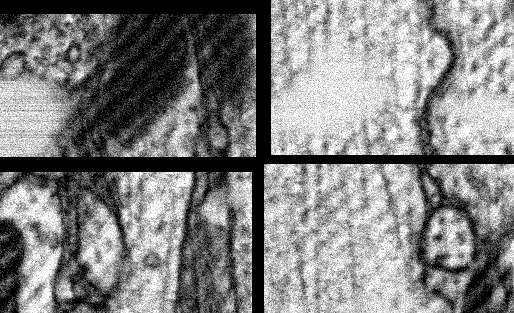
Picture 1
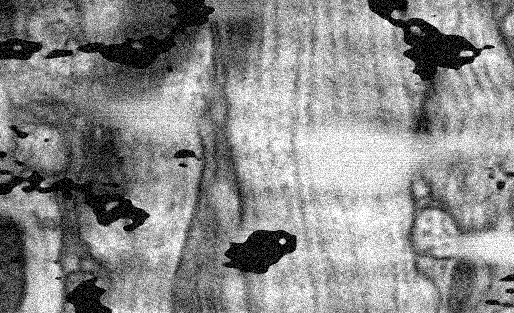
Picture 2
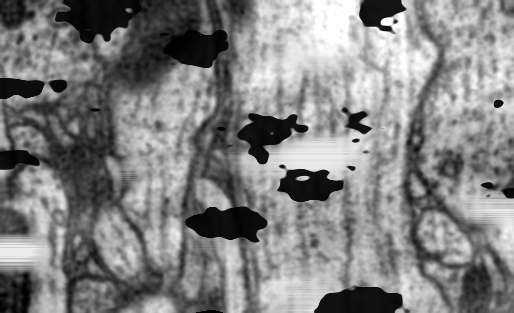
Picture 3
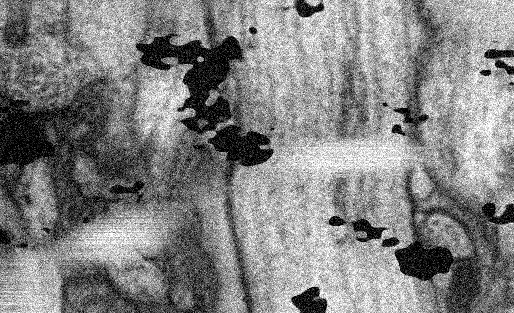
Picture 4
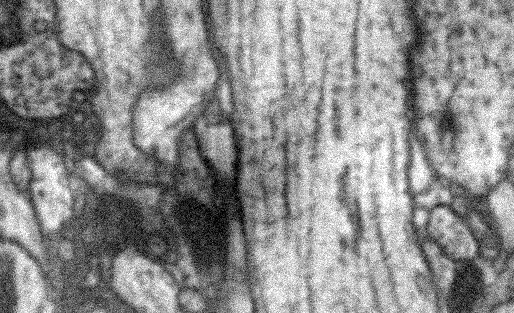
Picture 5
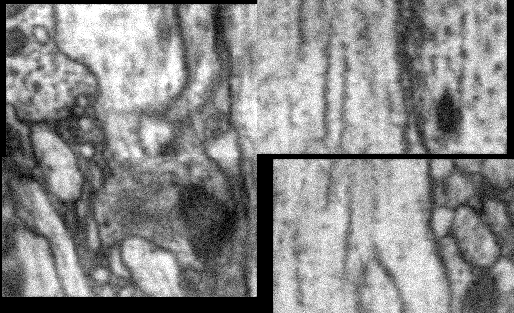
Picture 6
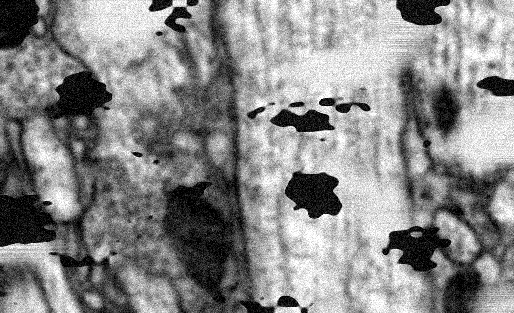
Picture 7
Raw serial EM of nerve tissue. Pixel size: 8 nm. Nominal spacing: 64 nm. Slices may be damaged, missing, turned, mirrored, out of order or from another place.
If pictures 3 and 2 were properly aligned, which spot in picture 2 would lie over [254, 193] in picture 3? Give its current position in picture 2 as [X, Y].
[258, 189]

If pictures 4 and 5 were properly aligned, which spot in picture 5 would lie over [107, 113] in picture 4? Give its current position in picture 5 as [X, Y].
[104, 124]

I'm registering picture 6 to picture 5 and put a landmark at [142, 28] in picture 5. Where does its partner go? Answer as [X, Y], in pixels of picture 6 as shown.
[147, 30]

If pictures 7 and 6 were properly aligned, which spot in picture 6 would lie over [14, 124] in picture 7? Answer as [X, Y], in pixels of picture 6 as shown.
[22, 125]

